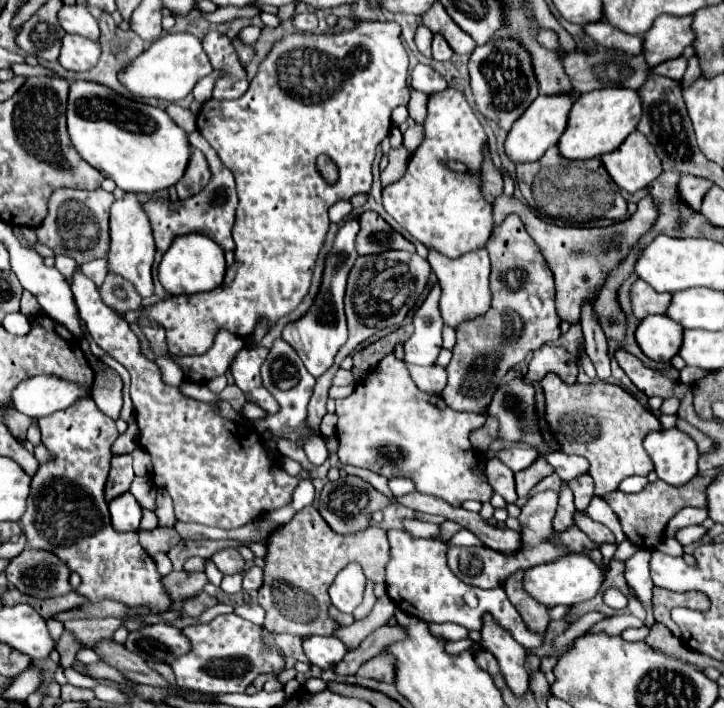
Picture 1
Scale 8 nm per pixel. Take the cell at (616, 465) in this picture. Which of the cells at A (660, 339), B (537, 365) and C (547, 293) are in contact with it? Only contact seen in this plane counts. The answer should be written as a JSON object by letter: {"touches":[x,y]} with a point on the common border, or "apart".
{"A":"apart","B":{"touches":[559,378]},"C":"apart"}

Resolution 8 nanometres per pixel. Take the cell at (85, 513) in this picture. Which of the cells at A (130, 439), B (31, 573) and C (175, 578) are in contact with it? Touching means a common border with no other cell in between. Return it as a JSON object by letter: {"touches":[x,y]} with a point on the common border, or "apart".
{"A":{"touches":[112,445]},"B":{"touches":[53,553]},"C":{"touches":[168,592]}}

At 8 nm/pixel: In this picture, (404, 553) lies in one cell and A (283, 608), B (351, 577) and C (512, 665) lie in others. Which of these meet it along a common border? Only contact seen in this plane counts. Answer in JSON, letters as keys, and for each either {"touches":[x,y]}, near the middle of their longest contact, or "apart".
{"A":{"touches":[389,555]},"B":"apart","C":{"touches":[503,627]}}

